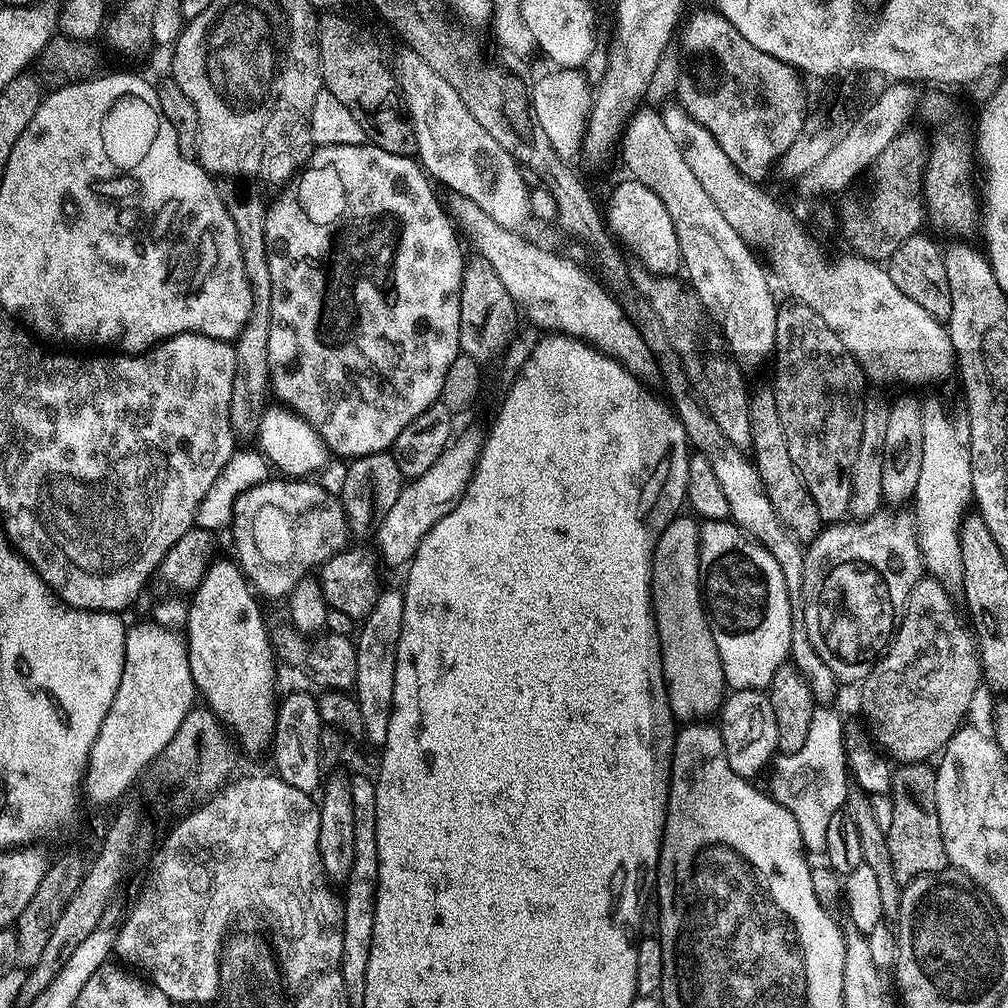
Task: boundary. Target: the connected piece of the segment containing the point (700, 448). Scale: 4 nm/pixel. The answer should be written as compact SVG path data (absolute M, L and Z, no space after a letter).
M677 353L664 362L658 376L659 379L664 379L664 384L668 387L669 397L667 396L667 399L670 401L672 411L675 412L676 417L680 419L686 430L689 445L699 455L710 458L710 466L714 469L719 484L722 485L727 504L730 505L732 523L737 524L743 532L747 532L752 539L758 541L767 552L774 554L774 562L778 562L778 566L786 578L786 590L792 607L792 621L790 622L791 663L795 664L807 677L808 684L811 686L812 697L816 699L817 705L831 705L832 699L836 696L838 681L834 670L830 670L830 666L826 666L826 662L822 662L818 650L814 650L814 642L810 642L810 634L806 634L806 621L803 617L805 545L788 531L788 527L782 522L782 518L778 518L778 514L762 486L762 478L758 474L756 465L752 462L751 455L741 445L730 442L730 438L726 438L726 434L722 434L718 422L714 422L714 418L710 418L710 414L700 402L700 397L692 391L692 384L688 380L684 363L680 361Z

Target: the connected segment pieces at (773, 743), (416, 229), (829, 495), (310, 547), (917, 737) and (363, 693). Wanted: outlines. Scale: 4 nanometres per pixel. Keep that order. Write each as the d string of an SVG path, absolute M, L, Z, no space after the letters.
M759 688L729 691L718 709L719 716L724 757L730 762L730 770L745 778L756 778L764 767L767 769L773 763L778 752L778 722L774 722L774 706L767 691Z
M365 142L358 146L317 147L307 164L300 169L294 183L285 187L281 191L285 192L273 204L267 205L266 262L270 262L272 287L268 359L270 388L274 394L276 392L283 405L299 413L311 425L324 440L329 453L337 457L355 458L389 451L398 434L402 434L402 430L406 430L406 426L410 426L410 422L414 422L422 410L440 400L442 382L446 382L446 370L450 370L450 362L461 355L460 291L466 256L460 253L457 225L449 213L449 217L444 213L435 190L433 181L413 157L390 154L371 142Z
M799 302L787 303L781 303L776 310L776 347L774 349L776 377L770 381L770 387L774 394L774 402L778 402L778 418L782 418L782 431L786 434L786 447L790 449L790 459L794 461L794 466L798 470L806 490L810 490L810 498L814 498L814 506L818 508L821 521L840 522L849 515L852 471L854 470L854 462L858 459L858 446L862 442L862 410L864 409L864 397L866 395L864 376L860 373L862 364L861 361L855 360L849 354L846 346L842 346L838 334L834 334L834 330L830 330L830 326L826 326L826 322L822 322L822 318L818 318L818 314L814 314L814 310L810 310L810 306Z
M267 478L260 484L246 490L233 504L232 521L230 525L230 533L232 532L232 540L236 543L236 552L238 563L245 576L248 577L251 587L255 589L261 597L269 596L270 599L276 600L287 597L289 592L294 590L294 586L309 575L311 570L319 569L321 564L325 564L330 557L338 555L339 552L345 551L349 547L348 536L350 537L350 523L347 514L344 513L344 507L340 504L339 496L331 496L330 493L323 488L318 482L313 482L308 478Z
M922 578L914 590L910 590L904 616L896 627L896 637L891 646L859 685L863 719L873 740L893 761L906 764L919 760L928 762L943 752L950 738L965 723L964 715L971 710L976 691L982 688L980 649L976 647L975 635L966 627L965 617L958 604L956 609L952 596L953 593L942 582Z
M399 587L388 588L377 595L374 608L364 617L354 643L358 654L358 674L354 699L362 710L362 724L367 743L383 746L394 702L394 666L398 662L398 638L402 634L404 594Z

